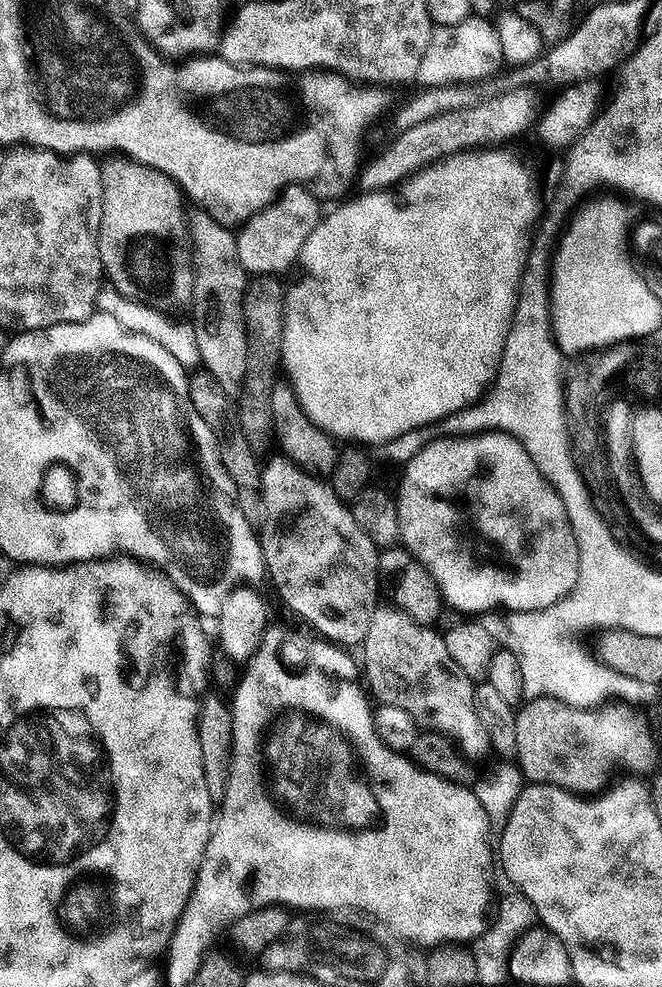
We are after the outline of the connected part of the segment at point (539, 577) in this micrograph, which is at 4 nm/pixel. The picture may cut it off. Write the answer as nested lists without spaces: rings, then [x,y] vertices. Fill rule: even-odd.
[[[485,432],[470,436],[446,436],[434,438],[408,464],[403,465],[404,477],[400,480],[400,492],[395,493],[398,506],[398,522],[400,523],[400,540],[403,547],[411,552],[434,578],[440,587],[443,603],[460,612],[488,612],[491,608],[509,608],[512,614],[521,612],[537,612],[543,608],[554,606],[564,596],[572,592],[576,579],[580,573],[580,551],[574,538],[574,530],[570,526],[570,518],[566,514],[566,506],[562,506],[562,498],[558,498],[555,488],[552,487],[543,474],[534,466],[530,454],[518,443],[513,436],[506,432]]]

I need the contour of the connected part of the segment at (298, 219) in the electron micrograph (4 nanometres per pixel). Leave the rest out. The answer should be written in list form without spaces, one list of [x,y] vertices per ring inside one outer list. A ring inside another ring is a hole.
[[[291,184],[261,212],[255,212],[250,219],[239,225],[235,233],[238,262],[244,271],[252,276],[280,276],[300,258],[306,238],[322,219],[321,201],[312,189],[302,184]]]

